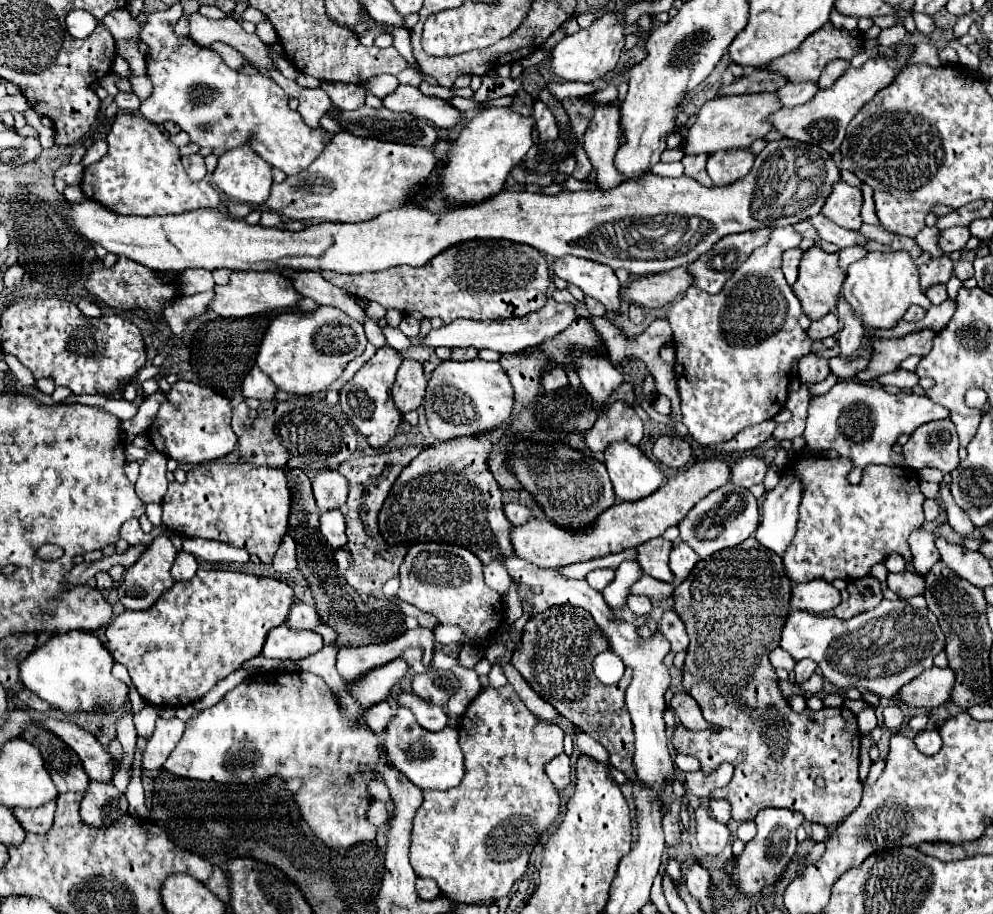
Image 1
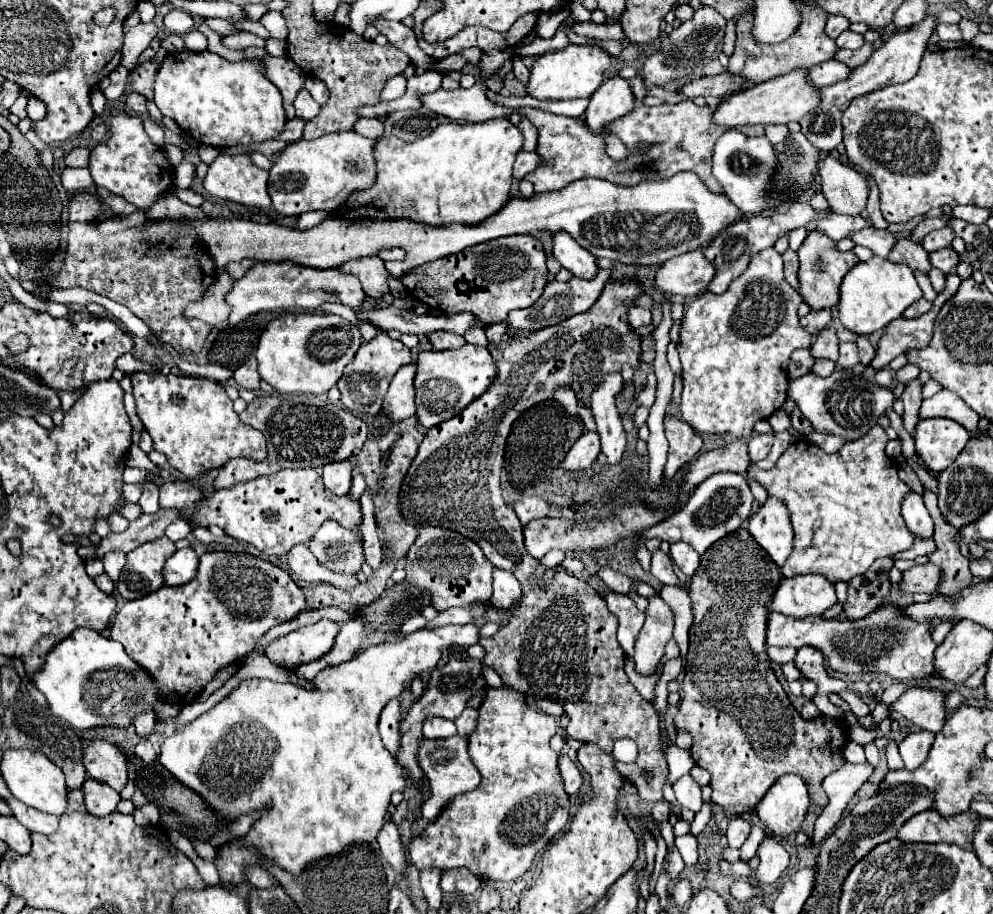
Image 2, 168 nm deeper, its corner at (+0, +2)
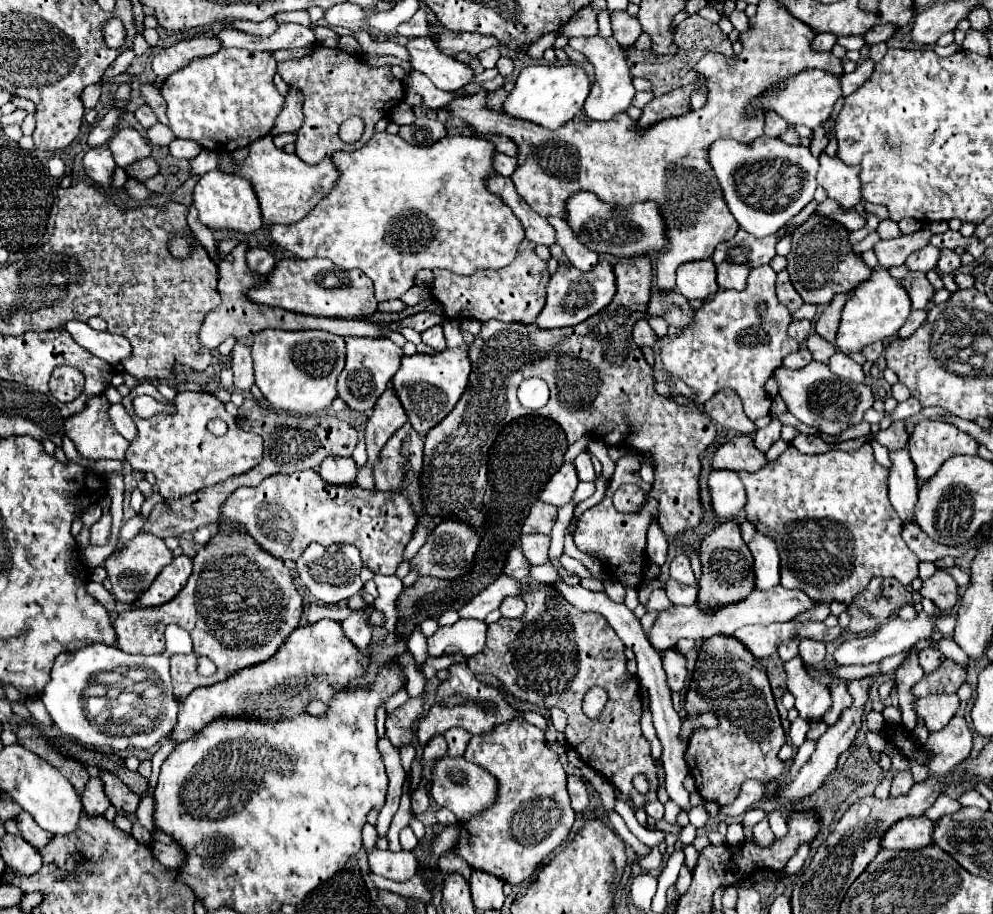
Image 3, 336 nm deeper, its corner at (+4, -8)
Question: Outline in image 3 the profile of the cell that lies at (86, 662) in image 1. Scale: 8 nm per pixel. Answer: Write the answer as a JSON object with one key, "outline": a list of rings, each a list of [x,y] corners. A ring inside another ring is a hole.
{"outline":[[[86,645],[74,653],[62,653],[52,667],[52,679],[42,691],[42,701],[50,713],[54,725],[84,745],[98,747],[108,745],[114,749],[142,747],[154,749],[160,739],[168,737],[178,721],[178,701],[172,699],[172,683],[168,673],[168,655],[128,655],[118,647]],[[144,719],[152,721],[152,729],[144,729]]]}

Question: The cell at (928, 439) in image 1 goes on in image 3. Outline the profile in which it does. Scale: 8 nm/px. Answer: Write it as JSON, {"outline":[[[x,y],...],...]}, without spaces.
{"outline":[[[924,419],[916,425],[908,441],[910,457],[916,465],[916,479],[928,481],[942,463],[954,455],[976,455],[976,441],[940,419]]]}

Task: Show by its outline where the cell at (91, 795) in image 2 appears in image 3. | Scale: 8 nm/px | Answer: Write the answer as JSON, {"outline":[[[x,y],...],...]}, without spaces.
{"outline":[[[92,777],[82,793],[82,805],[84,805],[84,811],[86,815],[94,817],[94,815],[104,815],[104,811],[110,807],[110,801],[104,793],[104,787],[102,787],[102,781],[98,777]]]}

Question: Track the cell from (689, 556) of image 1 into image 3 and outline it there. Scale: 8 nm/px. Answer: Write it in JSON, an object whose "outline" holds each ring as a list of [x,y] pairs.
{"outline":[[[684,553],[676,555],[674,561],[670,563],[670,577],[680,583],[686,583],[686,585],[696,585],[696,579],[694,579],[694,573],[690,567],[690,559]]]}

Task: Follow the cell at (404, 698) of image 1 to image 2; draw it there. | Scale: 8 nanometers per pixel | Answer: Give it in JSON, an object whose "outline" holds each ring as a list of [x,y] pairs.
{"outline":[[[430,717],[424,723],[424,737],[426,739],[446,739],[456,735],[456,725],[442,717]]]}

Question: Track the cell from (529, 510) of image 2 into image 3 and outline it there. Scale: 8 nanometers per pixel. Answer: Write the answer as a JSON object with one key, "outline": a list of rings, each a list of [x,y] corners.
{"outline":[[[538,501],[538,503],[534,503],[528,519],[524,521],[522,533],[546,533],[546,535],[550,535],[554,521],[556,521],[556,507],[550,507],[548,503]]]}

